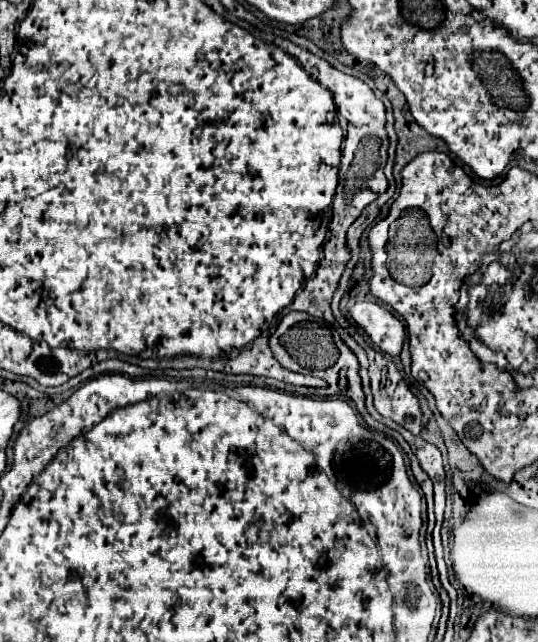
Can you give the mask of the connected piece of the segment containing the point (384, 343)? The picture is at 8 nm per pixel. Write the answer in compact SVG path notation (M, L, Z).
M355 302L349 308L349 316L353 318L355 324L359 324L367 332L375 348L379 348L381 352L389 356L397 356L401 352L403 338L405 338L405 326L397 316L393 316L381 304Z

